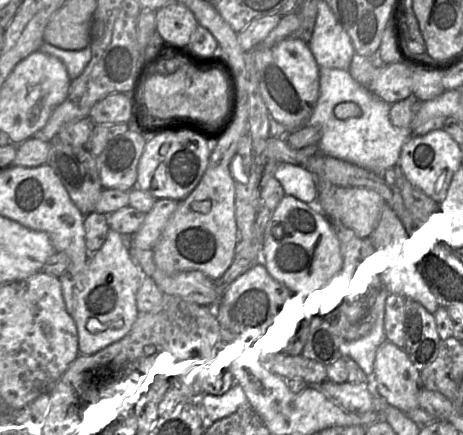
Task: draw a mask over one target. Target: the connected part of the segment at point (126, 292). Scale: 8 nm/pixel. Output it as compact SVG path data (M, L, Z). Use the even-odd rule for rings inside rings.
M109 228L99 251L90 255L76 287L73 320L78 334L79 354L91 356L125 338L138 317L136 296L143 274L129 253L128 237Z

